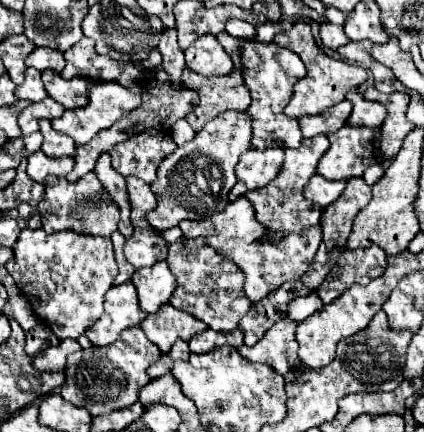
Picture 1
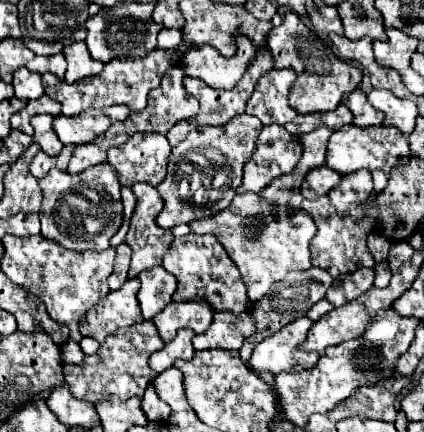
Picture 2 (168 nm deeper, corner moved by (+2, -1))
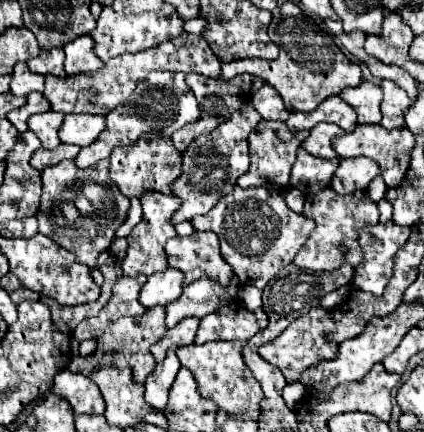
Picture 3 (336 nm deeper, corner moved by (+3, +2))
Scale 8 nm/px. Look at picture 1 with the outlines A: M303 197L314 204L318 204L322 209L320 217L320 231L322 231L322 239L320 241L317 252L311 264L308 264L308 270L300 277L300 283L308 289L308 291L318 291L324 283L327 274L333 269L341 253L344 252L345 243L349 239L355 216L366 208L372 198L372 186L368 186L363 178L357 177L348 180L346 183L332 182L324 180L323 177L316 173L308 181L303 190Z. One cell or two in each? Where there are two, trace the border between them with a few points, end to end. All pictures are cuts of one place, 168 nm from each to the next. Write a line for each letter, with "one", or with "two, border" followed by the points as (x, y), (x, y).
A: two, border (346, 183), (342, 193), (322, 209)

